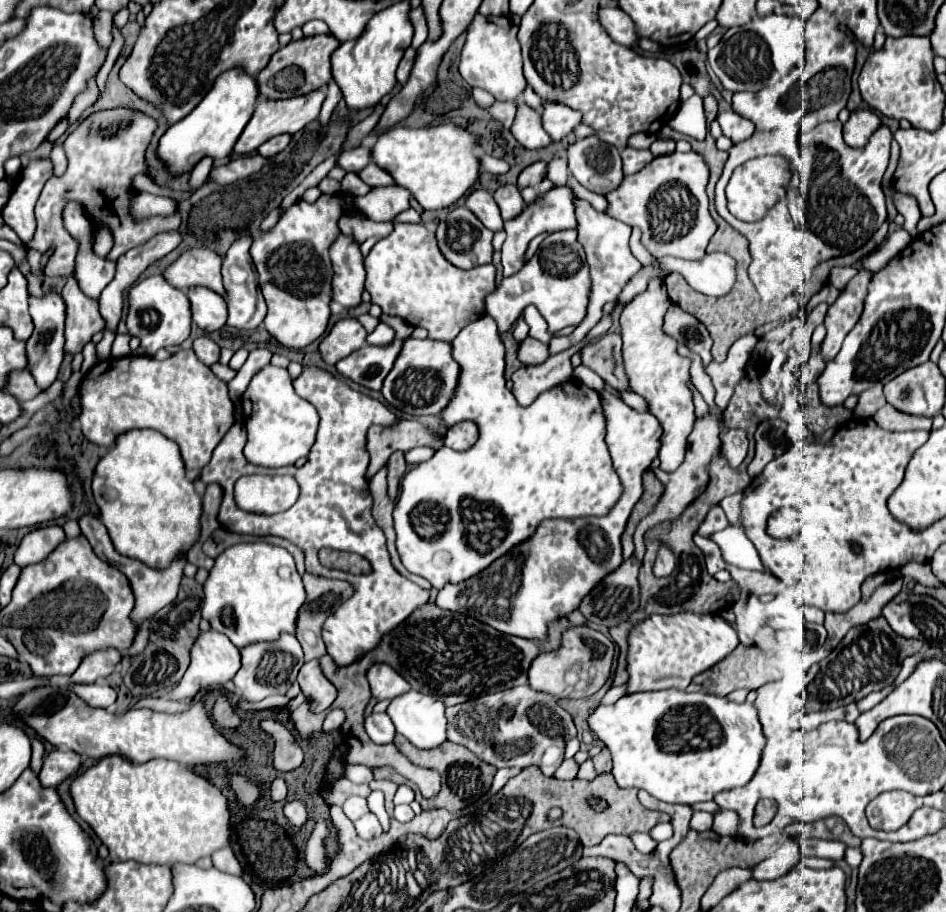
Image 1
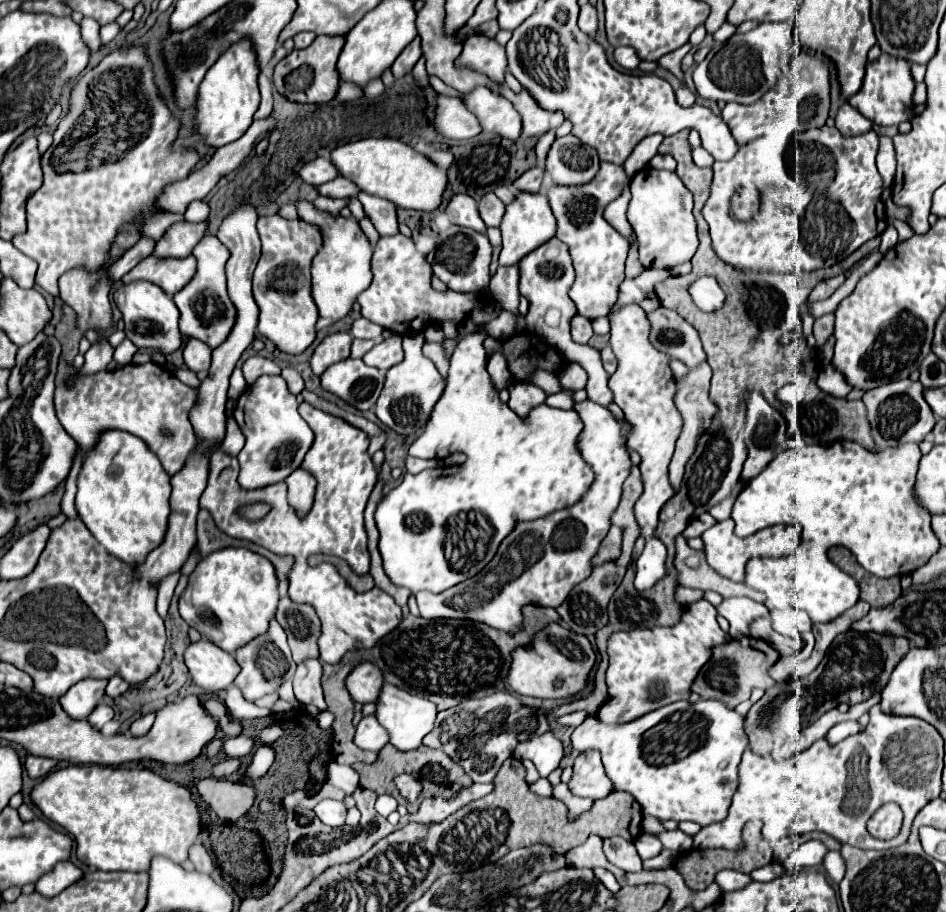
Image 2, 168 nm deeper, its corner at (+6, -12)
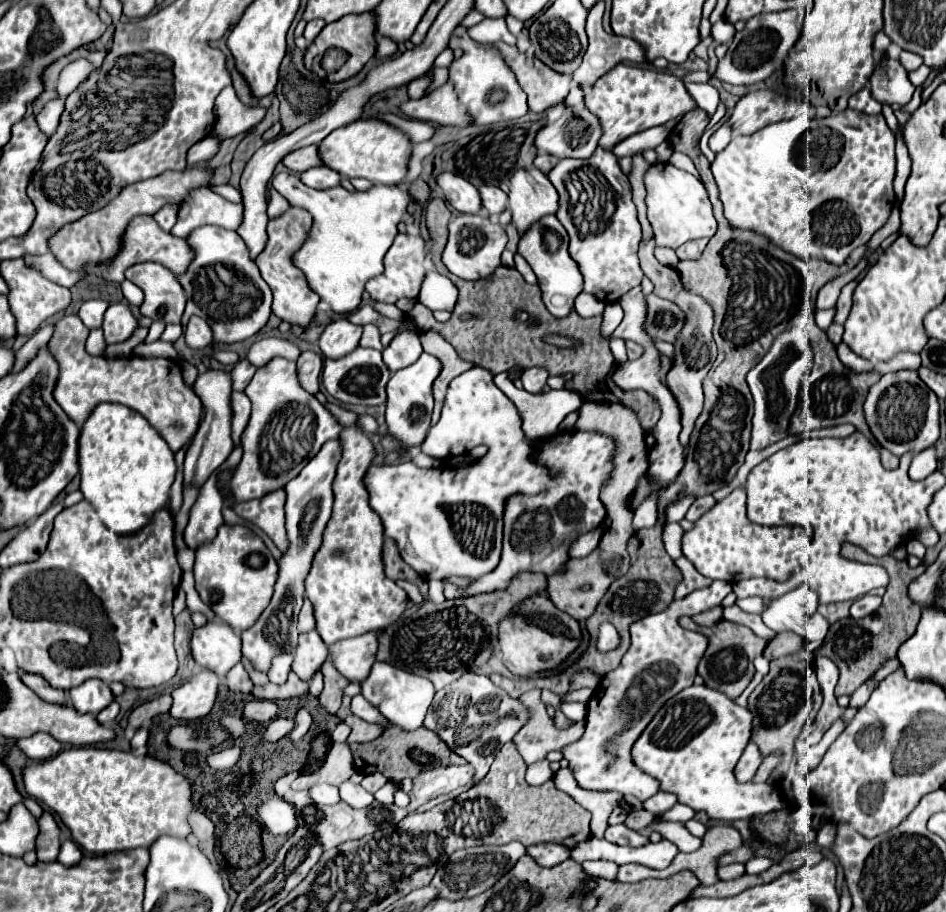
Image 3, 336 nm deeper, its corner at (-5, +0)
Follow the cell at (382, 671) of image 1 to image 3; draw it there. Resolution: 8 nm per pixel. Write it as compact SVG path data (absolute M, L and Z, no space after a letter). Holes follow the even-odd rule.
M383 630L367 632L357 638L347 638L341 642L335 642L329 646L327 660L333 662L333 666L351 682L361 682L367 678L367 672L371 670L375 662L377 652L377 638Z

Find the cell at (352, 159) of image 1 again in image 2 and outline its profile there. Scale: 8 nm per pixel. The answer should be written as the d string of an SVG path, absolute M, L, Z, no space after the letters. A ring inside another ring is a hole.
M316 158L312 162L308 162L306 166L302 166L300 170L300 178L308 184L324 184L324 182L330 182L332 178L338 178L338 170L336 166L332 166L332 160L328 158Z

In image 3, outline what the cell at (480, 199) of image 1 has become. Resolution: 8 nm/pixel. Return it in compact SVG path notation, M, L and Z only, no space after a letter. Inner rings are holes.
M443 172L435 180L437 180L437 186L443 190L447 202L457 212L463 212L463 214L481 212L481 196L479 196L479 190L471 182L451 172Z

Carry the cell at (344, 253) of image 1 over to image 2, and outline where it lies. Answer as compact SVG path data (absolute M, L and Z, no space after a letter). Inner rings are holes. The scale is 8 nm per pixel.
M298 202L296 208L298 208L300 218L306 222L312 222L312 224L318 224L322 228L322 236L324 236L324 244L312 260L314 302L316 302L322 318L340 320L352 310L356 296L362 290L366 290L372 282L372 272L370 272L372 246L366 240L364 232L360 230L356 218L342 218L342 216L334 218L330 214L318 212L312 202Z

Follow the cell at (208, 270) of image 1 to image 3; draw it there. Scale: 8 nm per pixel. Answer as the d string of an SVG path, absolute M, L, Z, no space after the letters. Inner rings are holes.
M141 216L141 218L133 218L131 224L127 224L129 228L123 232L123 248L119 248L119 254L115 254L115 258L111 258L111 262L87 262L87 266L83 266L83 270L91 276L99 276L103 280L113 280L113 282L123 282L125 276L123 272L139 262L159 262L165 268L169 268L173 274L183 274L187 270L187 266L191 264L193 252L187 246L187 242L183 238L175 238L169 232L163 232L159 228L159 224L153 220L153 216Z

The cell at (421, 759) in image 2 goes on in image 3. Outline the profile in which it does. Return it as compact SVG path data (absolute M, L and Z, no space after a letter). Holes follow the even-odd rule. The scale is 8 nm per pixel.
M389 726L377 740L373 742L365 742L365 744L351 744L351 752L355 758L355 770L361 774L367 772L381 772L385 778L389 780L403 780L403 778L415 778L415 774L419 774L421 770L441 764L463 764L465 760L459 758L453 750L449 750L449 746L431 730L427 728L419 728L413 732L401 730L399 726Z

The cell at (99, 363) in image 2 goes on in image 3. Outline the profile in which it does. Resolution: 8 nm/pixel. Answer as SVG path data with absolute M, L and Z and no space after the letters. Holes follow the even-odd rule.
M119 302L107 308L105 320L103 320L103 334L107 344L129 340L137 328L139 328L139 322L127 304Z

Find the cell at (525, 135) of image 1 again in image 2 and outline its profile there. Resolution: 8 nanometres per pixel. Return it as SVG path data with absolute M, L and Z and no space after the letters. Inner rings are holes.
M476 88L474 92L466 94L464 104L480 120L484 132L500 134L512 142L520 138L520 114L504 96L498 96L488 88Z

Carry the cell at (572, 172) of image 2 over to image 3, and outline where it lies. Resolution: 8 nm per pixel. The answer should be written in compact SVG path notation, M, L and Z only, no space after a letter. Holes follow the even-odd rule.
M563 106L563 114L537 132L535 146L557 158L589 158L601 138L601 124L585 106Z

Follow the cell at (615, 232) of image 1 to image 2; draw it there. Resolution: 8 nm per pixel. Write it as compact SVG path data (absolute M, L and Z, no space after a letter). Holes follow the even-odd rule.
M602 162L598 176L584 186L554 186L548 190L548 200L552 212L558 220L556 238L568 244L576 280L570 288L570 298L578 308L578 314L596 320L606 316L618 298L618 286L624 280L624 262L628 256L628 242L602 218L608 202L616 200L624 186L630 182L624 166L612 166L612 162Z

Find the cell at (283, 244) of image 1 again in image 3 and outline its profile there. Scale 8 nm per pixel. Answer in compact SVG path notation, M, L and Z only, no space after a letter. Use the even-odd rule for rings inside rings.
M289 208L283 216L269 220L267 246L263 248L263 252L255 260L255 264L261 270L263 280L273 290L273 314L279 316L281 320L287 320L291 324L301 324L301 326L307 326L313 320L317 304L319 304L319 296L307 286L303 272L299 272L291 264L291 256L301 248L303 240L307 238L309 228L311 228L309 212L305 212L301 208Z

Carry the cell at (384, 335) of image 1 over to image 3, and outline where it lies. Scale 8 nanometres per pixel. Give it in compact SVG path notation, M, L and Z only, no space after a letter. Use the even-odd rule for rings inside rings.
M403 332L391 340L391 344L383 350L383 360L391 374L395 374L401 368L411 366L419 356L423 348L419 342L419 334Z

